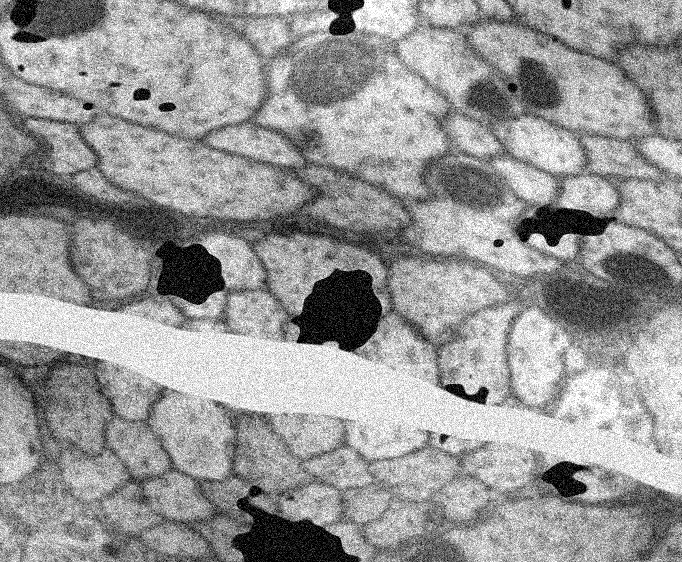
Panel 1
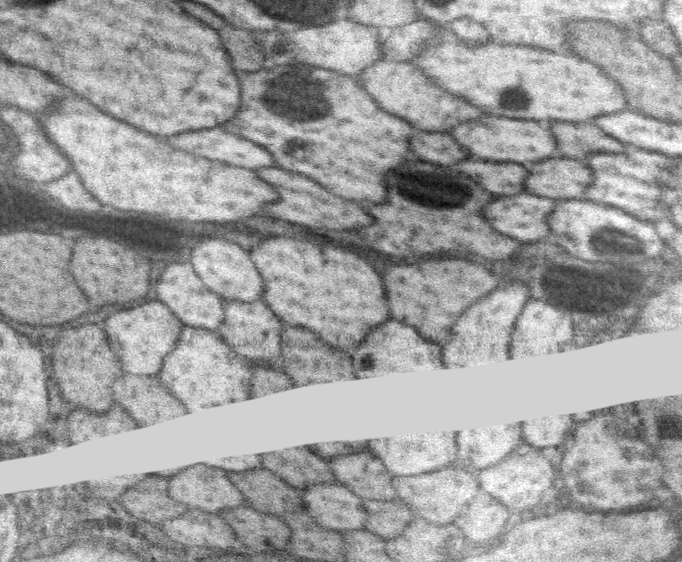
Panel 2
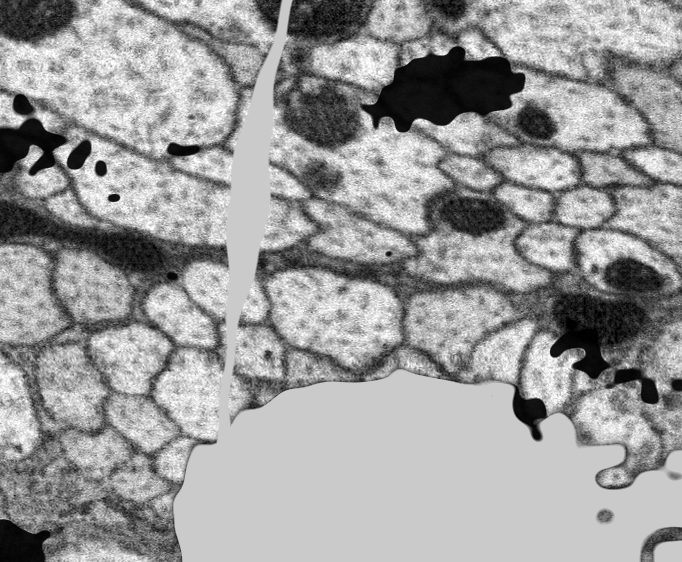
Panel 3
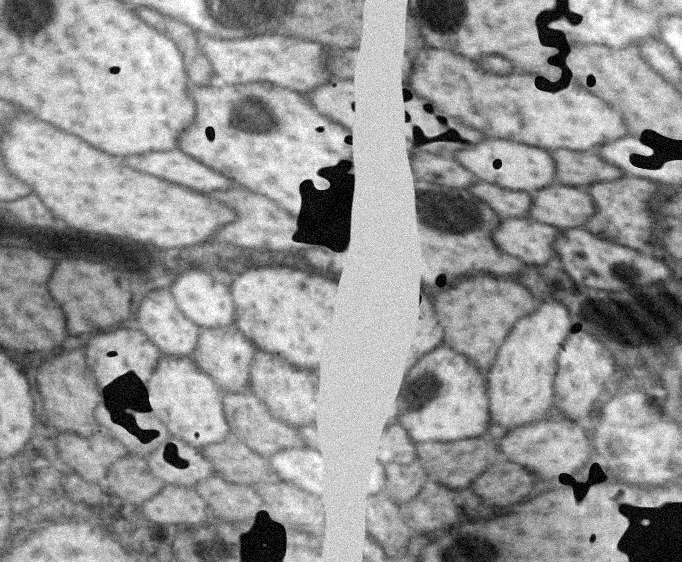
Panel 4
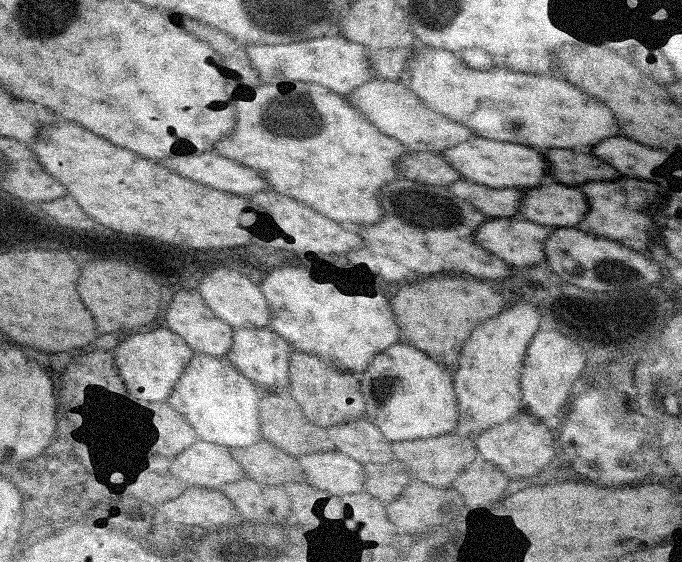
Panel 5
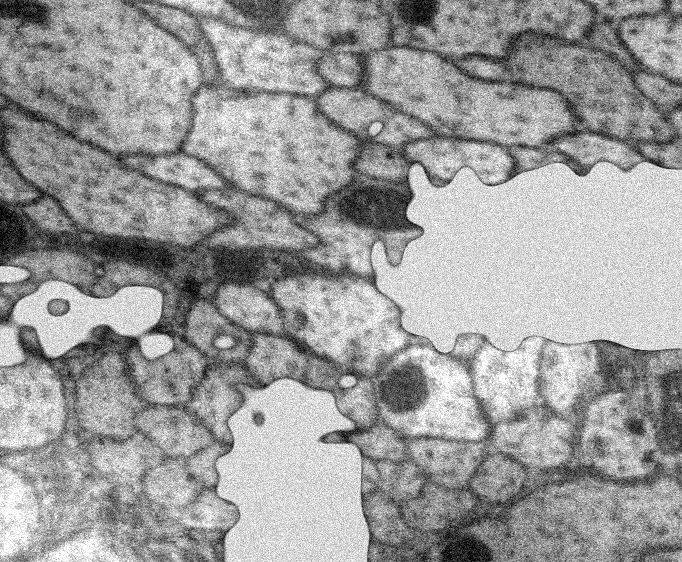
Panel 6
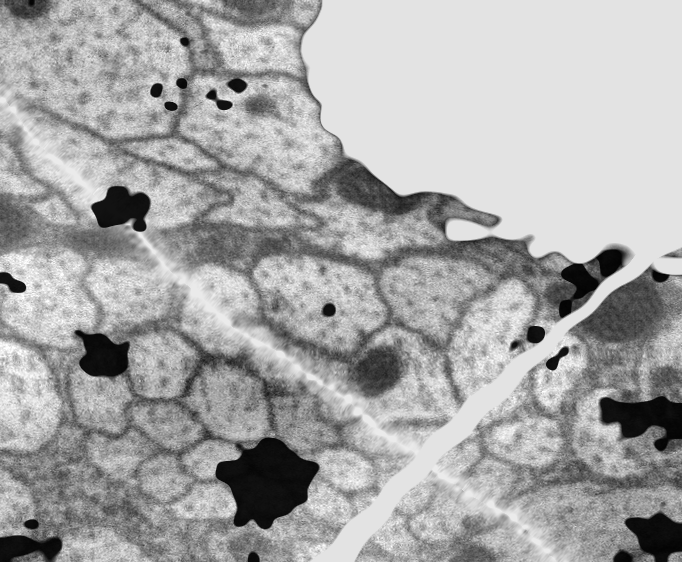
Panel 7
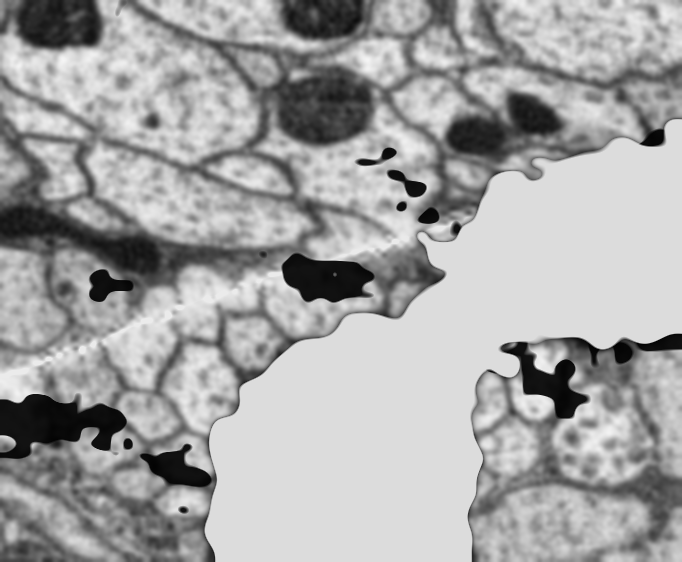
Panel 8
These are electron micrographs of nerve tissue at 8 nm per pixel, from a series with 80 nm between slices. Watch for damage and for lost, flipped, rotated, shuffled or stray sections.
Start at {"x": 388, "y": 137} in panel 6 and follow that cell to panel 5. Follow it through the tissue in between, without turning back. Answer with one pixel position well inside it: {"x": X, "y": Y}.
{"x": 395, "y": 110}

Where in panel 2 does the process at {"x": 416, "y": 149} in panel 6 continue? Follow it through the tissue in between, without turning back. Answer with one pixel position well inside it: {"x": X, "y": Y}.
{"x": 492, "y": 139}

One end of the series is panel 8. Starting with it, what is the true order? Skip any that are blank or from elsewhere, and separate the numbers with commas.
8, 1, 3, 2, 5, 4, 7, 6

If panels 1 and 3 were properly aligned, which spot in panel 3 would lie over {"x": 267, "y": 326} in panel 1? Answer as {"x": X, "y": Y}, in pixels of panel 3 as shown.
{"x": 262, "y": 358}

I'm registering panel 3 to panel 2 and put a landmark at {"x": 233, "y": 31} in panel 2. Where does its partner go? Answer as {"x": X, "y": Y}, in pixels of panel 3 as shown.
{"x": 228, "y": 45}

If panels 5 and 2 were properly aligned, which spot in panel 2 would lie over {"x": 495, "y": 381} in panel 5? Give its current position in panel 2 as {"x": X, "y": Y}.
{"x": 490, "y": 353}

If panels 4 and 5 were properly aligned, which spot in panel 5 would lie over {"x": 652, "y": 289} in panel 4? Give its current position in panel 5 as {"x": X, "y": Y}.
{"x": 634, "y": 288}

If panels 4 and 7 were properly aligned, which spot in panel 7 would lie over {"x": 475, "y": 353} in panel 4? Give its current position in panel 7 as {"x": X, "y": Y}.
{"x": 421, "y": 329}

